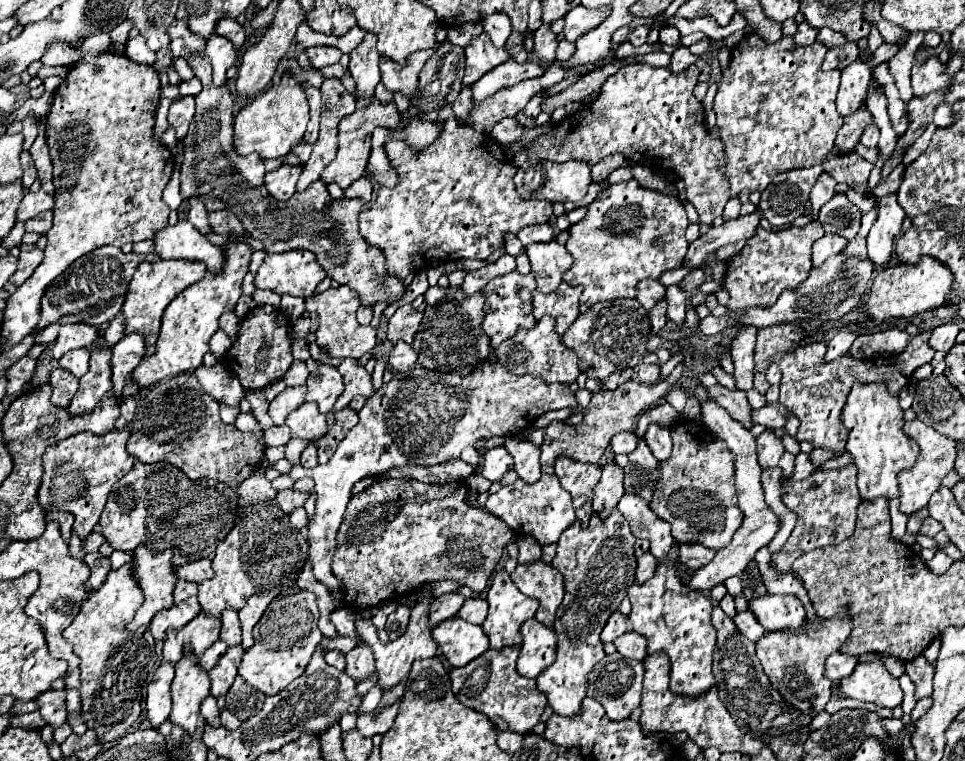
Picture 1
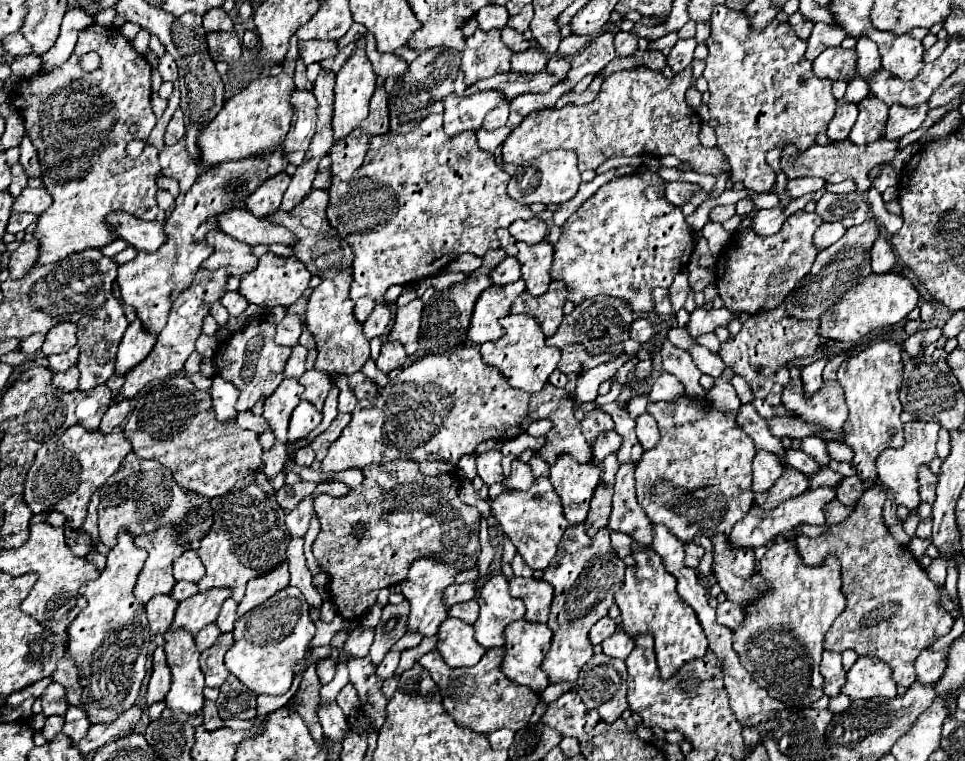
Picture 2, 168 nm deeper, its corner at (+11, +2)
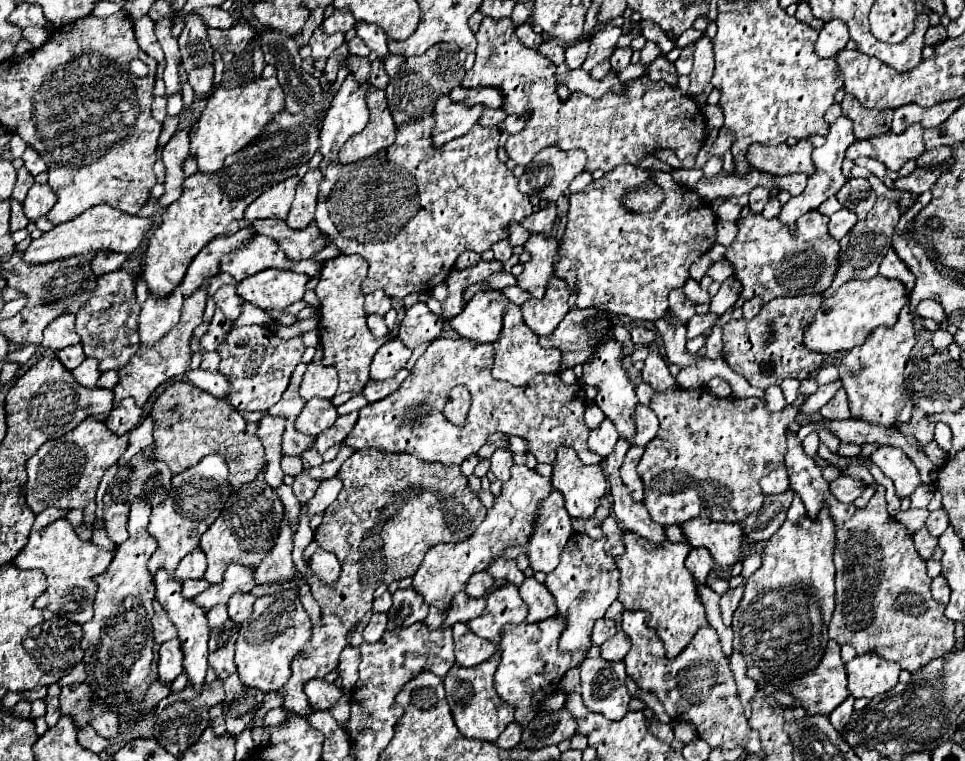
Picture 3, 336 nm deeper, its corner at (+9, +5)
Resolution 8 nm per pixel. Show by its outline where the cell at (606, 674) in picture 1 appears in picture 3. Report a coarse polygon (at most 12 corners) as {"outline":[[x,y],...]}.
{"outline":[[587,658],[585,706],[621,720],[629,704],[625,664]]}

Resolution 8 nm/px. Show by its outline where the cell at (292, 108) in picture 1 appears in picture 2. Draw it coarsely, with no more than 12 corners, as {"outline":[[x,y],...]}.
{"outline":[[297,37],[277,77],[225,101],[199,133],[205,165],[269,153],[291,125]]}

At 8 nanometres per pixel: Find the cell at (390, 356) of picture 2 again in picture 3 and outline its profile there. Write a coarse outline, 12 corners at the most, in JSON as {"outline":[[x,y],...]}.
{"outline":[[397,338],[377,350],[371,380],[393,378],[411,350]]}

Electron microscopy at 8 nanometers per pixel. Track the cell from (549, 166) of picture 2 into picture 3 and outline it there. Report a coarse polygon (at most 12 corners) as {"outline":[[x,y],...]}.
{"outline":[[547,146],[519,190],[555,202],[585,170],[583,150]]}

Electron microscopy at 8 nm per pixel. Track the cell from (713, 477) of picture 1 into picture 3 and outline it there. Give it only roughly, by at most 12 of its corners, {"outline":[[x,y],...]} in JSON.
{"outline":[[671,386],[637,466],[661,526],[743,522],[807,396]]}

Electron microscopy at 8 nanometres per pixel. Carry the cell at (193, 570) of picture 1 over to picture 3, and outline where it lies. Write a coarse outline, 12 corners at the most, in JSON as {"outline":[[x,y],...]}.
{"outline":[[197,550],[181,560],[175,578],[203,578],[205,554]]}

